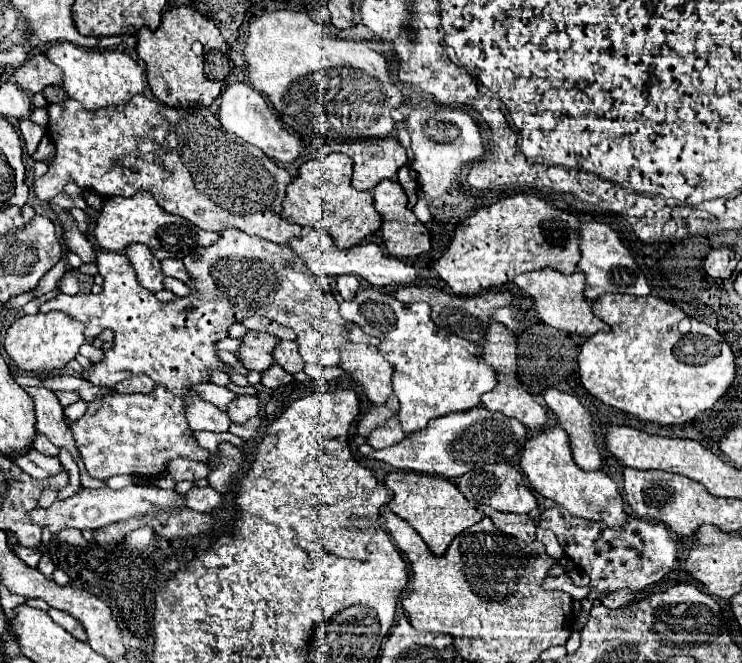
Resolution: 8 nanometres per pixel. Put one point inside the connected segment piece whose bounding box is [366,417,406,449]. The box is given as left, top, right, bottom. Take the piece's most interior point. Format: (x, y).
(388, 433)

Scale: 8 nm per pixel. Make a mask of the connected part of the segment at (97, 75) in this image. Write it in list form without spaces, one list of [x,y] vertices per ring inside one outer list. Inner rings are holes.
[[[56,43],[46,51],[46,57],[58,65],[64,73],[64,89],[66,93],[80,101],[86,109],[100,109],[108,105],[120,105],[144,91],[146,75],[138,67],[138,63],[120,51],[98,51],[98,49],[82,49],[72,43]]]

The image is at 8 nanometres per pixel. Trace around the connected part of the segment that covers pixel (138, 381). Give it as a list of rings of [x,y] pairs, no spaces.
[[[138,375],[138,377],[132,377],[132,379],[120,381],[114,389],[118,393],[142,393],[142,395],[150,395],[152,387],[154,387],[154,383],[150,379],[146,379],[146,375]]]

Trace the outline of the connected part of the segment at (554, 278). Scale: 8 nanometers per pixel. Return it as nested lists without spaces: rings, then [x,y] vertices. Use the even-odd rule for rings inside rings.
[[[552,269],[530,271],[524,275],[518,275],[514,279],[514,285],[518,287],[522,297],[530,297],[534,301],[534,311],[536,311],[538,319],[554,329],[578,333],[584,337],[610,329],[604,321],[600,321],[596,315],[592,315],[592,303],[582,297],[584,273],[580,273],[580,271],[574,271],[572,275],[560,275],[558,271],[552,271]]]

